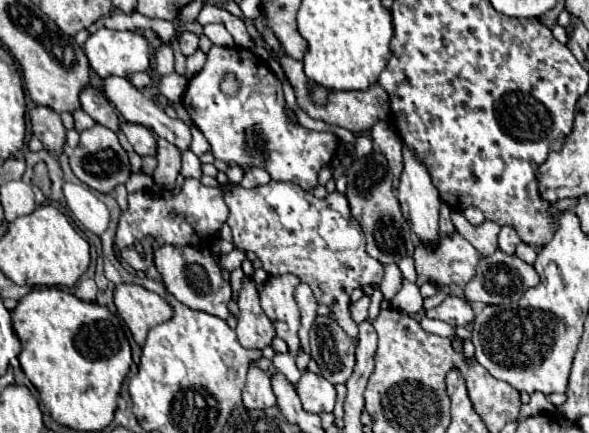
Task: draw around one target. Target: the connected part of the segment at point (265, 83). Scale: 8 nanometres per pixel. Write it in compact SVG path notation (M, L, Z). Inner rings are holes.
M213 45L207 53L205 67L189 79L181 103L197 129L207 137L217 159L245 167L261 165L269 171L271 179L289 181L307 191L317 185L321 167L333 159L337 149L337 137L333 133L309 131L287 119L281 81L275 77L267 61L245 47ZM229 73L239 81L235 97L223 93L219 87Z

